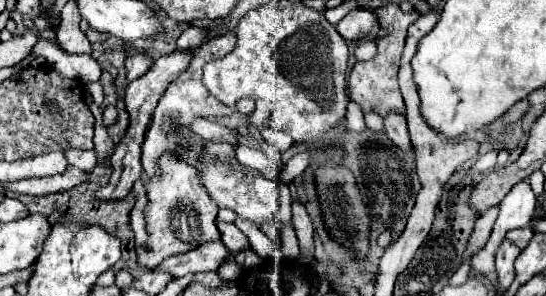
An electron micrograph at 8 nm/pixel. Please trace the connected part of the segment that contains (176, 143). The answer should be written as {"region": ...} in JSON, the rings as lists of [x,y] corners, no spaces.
{"region":[[[225,33],[203,43],[201,47],[193,51],[193,59],[189,67],[173,83],[169,83],[167,91],[161,95],[153,111],[153,119],[151,119],[151,125],[143,143],[141,163],[147,175],[157,175],[157,159],[161,159],[161,153],[165,151],[177,151],[177,155],[181,155],[181,159],[185,159],[185,163],[193,167],[201,165],[199,159],[201,159],[201,151],[205,151],[205,139],[191,131],[191,123],[201,117],[225,117],[233,113],[231,107],[219,103],[219,99],[213,99],[213,95],[209,95],[209,91],[201,83],[201,71],[205,63],[227,55],[229,51],[233,51],[233,47],[235,47],[235,33]]]}

